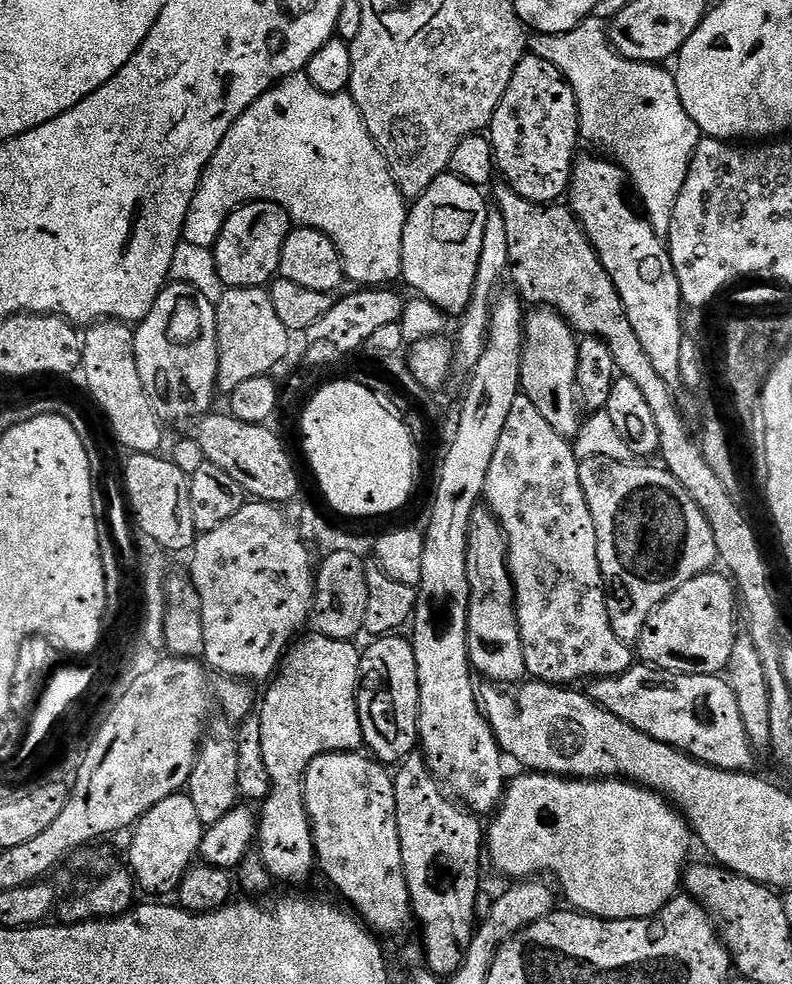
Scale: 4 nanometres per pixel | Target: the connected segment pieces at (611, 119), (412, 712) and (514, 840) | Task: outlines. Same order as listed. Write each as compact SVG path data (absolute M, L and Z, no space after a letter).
M596 19L583 20L577 28L562 34L529 35L526 48L531 55L558 66L568 79L578 102L581 137L597 140L613 152L609 153L624 169L631 187L633 184L644 199L647 220L664 238L702 133L682 106L675 75L660 64L640 64L621 56L610 43L609 25Z
M403 635L382 636L371 641L372 645L363 649L360 657L360 691L356 705L360 711L360 725L367 751L385 766L399 765L401 760L417 751L420 739L420 679L416 655L411 639Z
M529 771L527 774L528 776L520 776L517 778L516 781L509 783L507 785L504 799L500 802L500 807L498 811L491 817L492 825L487 825L486 828L486 852L487 855L490 857L492 856L492 864L494 867L497 868L495 870L501 877L504 878L511 878L510 876L516 876L512 878L536 878L539 877L541 874L540 872L548 872L552 871L554 875L557 876L558 879L560 879L560 888L559 891L562 893L564 891L564 896L566 899L569 900L571 907L575 909L575 911L583 912L590 916L596 916L600 920L641 920L642 918L646 918L647 916L653 916L654 913L656 913L658 910L662 910L667 904L670 903L672 900L672 897L677 895L681 891L682 888L682 881L684 878L684 874L686 871L686 863L684 864L684 859L688 856L688 847L691 846L691 844L694 844L694 833L691 828L688 826L687 820L684 819L683 815L665 797L661 796L659 792L651 789L643 787L639 784L631 783L623 778L613 778L610 780L577 780L575 778L565 778L563 776L554 776L551 774L545 774L543 772L533 772Z

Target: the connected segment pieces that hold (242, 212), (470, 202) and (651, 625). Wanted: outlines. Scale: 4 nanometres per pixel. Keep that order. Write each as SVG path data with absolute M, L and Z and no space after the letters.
M253 200L234 209L226 218L222 230L216 239L216 265L218 278L222 278L225 289L230 288L264 288L271 285L274 277L280 270L282 246L286 246L286 238L293 230L293 222L288 211L269 200Z
M445 174L434 178L434 182L430 182L430 190L426 190L421 194L416 201L409 207L408 221L404 227L402 234L402 280L403 283L408 283L413 288L417 297L428 300L434 306L438 306L440 311L447 314L449 317L459 318L463 316L464 311L470 306L472 301L472 291L476 282L476 275L478 274L478 260L482 254L482 234L486 234L486 218L488 217L488 209L490 207L489 201L484 201L484 196L477 185L466 182L462 178Z
M723 571L695 576L674 590L646 618L638 641L639 659L641 656L645 665L662 672L693 672L703 676L723 673L738 635L736 606L738 610L738 589Z

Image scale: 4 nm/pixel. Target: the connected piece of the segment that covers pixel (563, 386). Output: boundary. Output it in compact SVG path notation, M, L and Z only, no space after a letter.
M541 307L527 313L524 322L524 357L522 358L521 393L538 406L542 418L558 430L558 434L575 438L582 425L582 401L578 382L577 333L572 331L568 321L559 312Z

